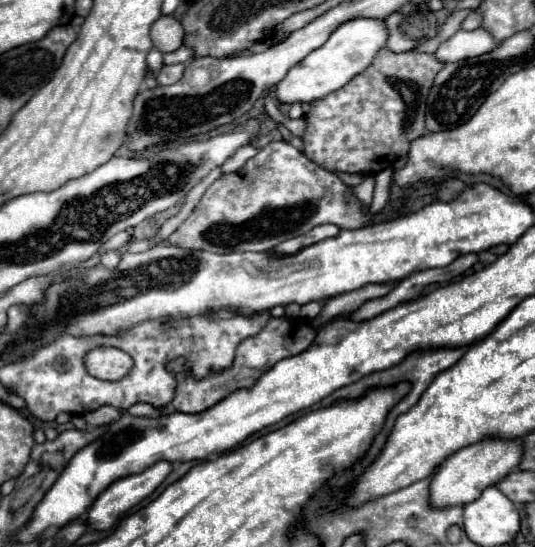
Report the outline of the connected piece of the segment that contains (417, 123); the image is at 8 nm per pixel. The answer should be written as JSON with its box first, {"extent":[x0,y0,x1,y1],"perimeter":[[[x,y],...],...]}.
{"extent":[303,50,443,174],"perimeter":[[[381,50],[365,74],[359,74],[343,88],[313,102],[307,114],[303,154],[333,172],[377,174],[391,166],[397,158],[407,154],[411,140],[427,134],[425,98],[441,66],[443,64],[431,54],[393,54]]]}

